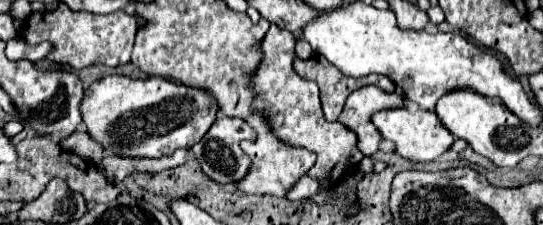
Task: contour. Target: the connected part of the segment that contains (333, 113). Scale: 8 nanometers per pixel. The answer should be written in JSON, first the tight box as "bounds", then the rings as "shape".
{"bounds":[295,56,395,122],"shape":[[[315,56],[309,60],[295,58],[295,70],[299,76],[307,80],[315,80],[319,84],[323,112],[325,112],[325,118],[331,122],[339,118],[347,96],[355,92],[355,88],[375,84],[385,92],[395,92],[395,84],[385,76],[373,76],[373,78],[365,76],[363,80],[353,80],[345,76],[343,72],[337,72],[337,68],[333,68],[333,64],[329,64],[321,56]]]}

